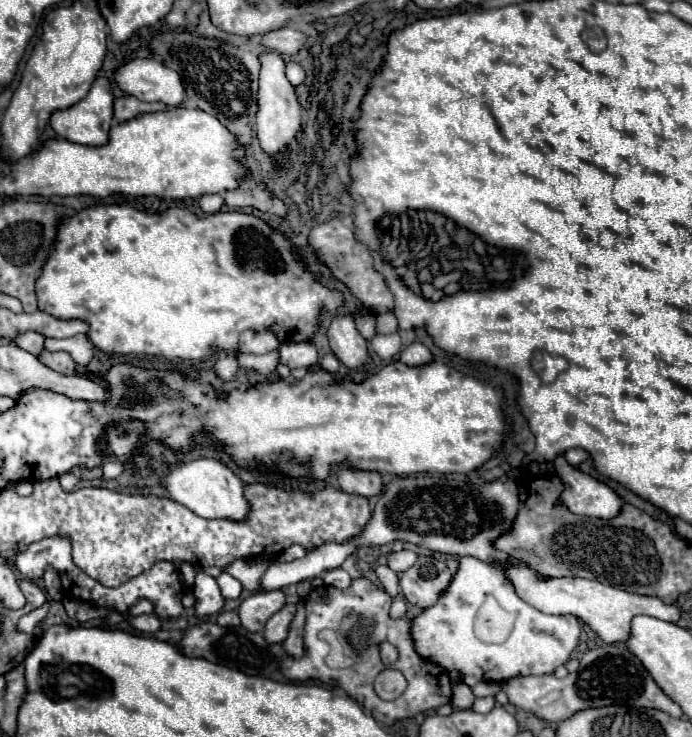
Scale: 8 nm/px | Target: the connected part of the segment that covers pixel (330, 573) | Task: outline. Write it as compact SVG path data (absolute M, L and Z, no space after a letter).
M335 568L335 570L327 570L323 574L323 582L327 586L335 586L335 588L347 588L351 584L351 576L343 570L343 568Z

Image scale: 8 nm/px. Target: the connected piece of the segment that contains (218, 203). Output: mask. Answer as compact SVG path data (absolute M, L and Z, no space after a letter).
M205 194L205 196L199 198L199 206L201 206L203 212L215 214L215 212L219 212L221 206L223 206L223 196L219 196L219 194Z

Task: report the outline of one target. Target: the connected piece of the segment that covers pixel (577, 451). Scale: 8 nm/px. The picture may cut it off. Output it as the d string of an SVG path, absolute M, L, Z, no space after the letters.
M573 448L573 450L567 450L565 452L565 458L567 458L567 462L571 466L579 466L581 462L585 462L589 458L589 454L585 450L581 450L581 448Z

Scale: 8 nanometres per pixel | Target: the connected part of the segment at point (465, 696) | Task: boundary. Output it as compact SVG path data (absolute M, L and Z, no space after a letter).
M453 682L453 706L467 708L469 706L469 686L463 682Z

